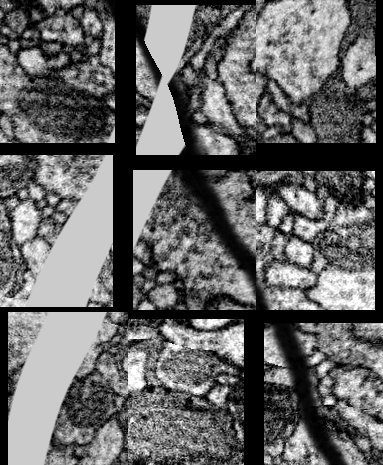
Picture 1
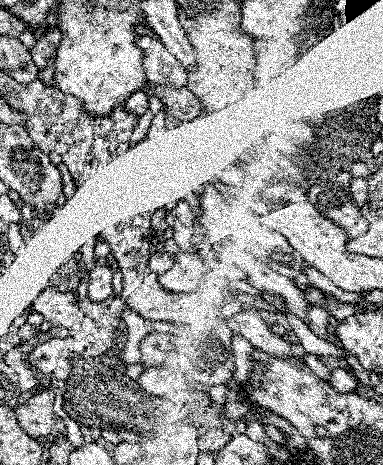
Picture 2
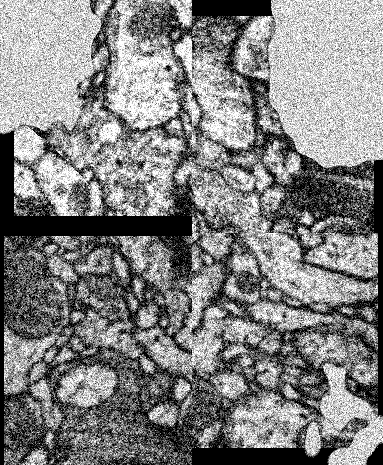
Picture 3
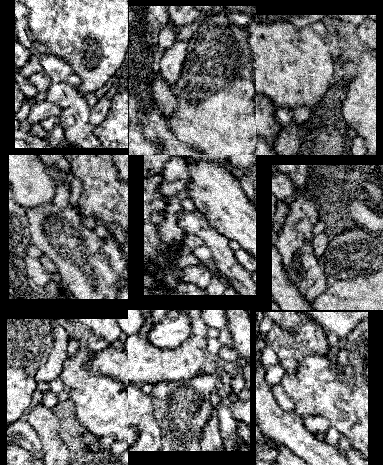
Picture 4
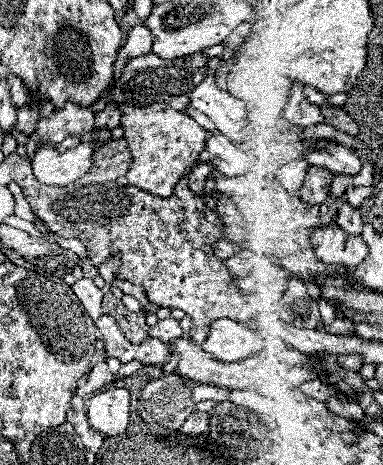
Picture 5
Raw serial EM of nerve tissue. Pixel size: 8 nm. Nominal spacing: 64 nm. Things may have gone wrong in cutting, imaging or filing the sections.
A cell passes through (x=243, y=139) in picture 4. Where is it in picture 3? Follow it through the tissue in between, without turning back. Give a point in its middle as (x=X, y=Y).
(x=224, y=96)

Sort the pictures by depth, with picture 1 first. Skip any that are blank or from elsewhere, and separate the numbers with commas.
1, 5, 3, 2, 4

